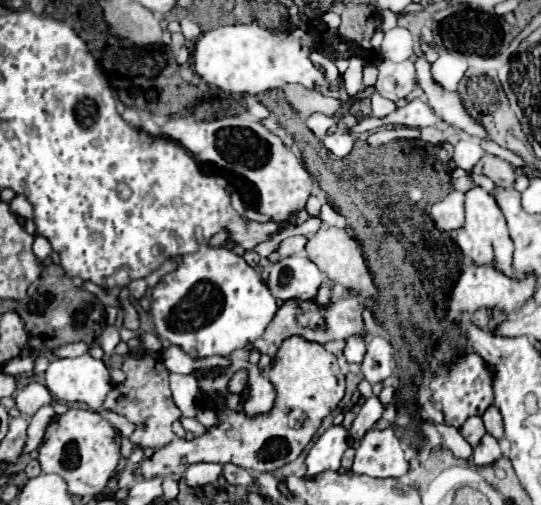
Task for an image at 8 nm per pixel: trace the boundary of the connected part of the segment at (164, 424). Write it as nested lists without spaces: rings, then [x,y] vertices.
[[[148,350],[130,352],[124,356],[122,370],[126,374],[126,380],[112,386],[102,408],[116,412],[116,414],[128,418],[130,422],[134,422],[136,426],[144,428],[142,432],[134,432],[130,436],[130,440],[134,444],[142,444],[144,448],[160,448],[160,446],[168,444],[170,440],[174,440],[172,422],[181,417],[181,412],[172,400],[172,392],[170,392],[170,384],[168,384],[170,372],[164,366],[162,356],[148,352]]]

